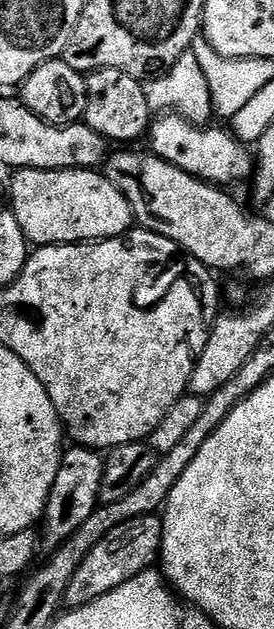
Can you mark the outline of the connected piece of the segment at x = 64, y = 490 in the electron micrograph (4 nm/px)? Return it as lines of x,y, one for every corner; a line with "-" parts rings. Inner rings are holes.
70,446
62,453
60,470
56,470
56,482
52,482
52,490
46,496
44,505
44,519
40,524
40,544
47,553
52,553
60,547
88,518
92,518
94,511
99,508
100,486
104,482
104,466
106,461
101,451
92,448
83,448
81,446

